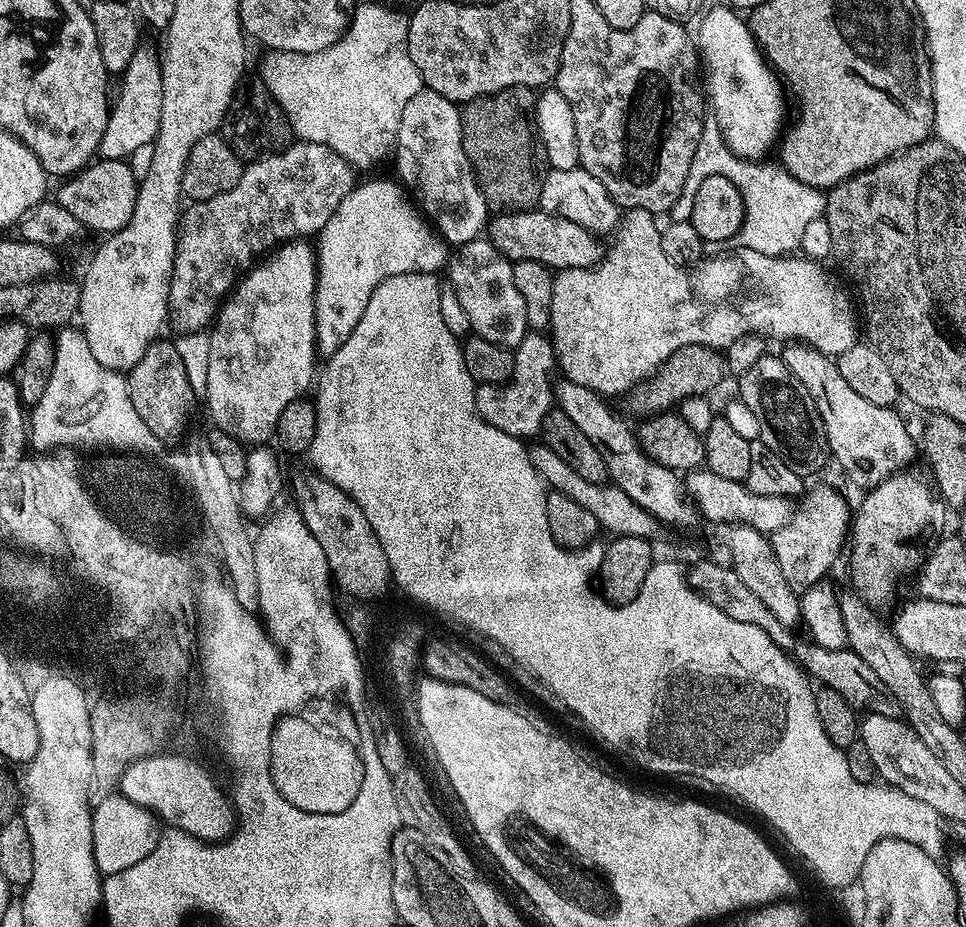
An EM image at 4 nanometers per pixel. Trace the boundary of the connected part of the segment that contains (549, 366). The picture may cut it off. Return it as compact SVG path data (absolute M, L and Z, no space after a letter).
M532 330L525 336L523 347L532 348L532 356L524 356L512 366L512 377L506 384L482 384L476 389L476 409L490 426L511 436L529 438L540 431L546 414L554 407L554 375L558 365L551 339L543 331Z

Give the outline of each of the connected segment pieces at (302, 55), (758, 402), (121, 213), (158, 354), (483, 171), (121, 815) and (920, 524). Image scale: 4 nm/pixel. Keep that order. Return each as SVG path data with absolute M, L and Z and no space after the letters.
M360 2L344 36L334 46L321 52L269 51L267 55L258 75L282 106L297 141L321 144L334 150L334 154L341 156L353 170L372 168L393 155L402 109L422 87L418 70L408 53L408 16L403 11Z
M762 355L750 370L739 377L738 382L740 400L760 427L758 439L774 454L778 454L778 458L782 458L790 470L811 478L819 468L830 464L828 439L818 414L818 406L814 406L814 398L810 398L806 386L802 386L802 382L790 374L779 355Z
M97 159L61 184L64 185L54 195L55 202L67 213L74 214L88 232L117 232L128 225L134 214L138 179L124 160Z
M158 338L150 346L146 346L146 354L142 354L137 364L126 373L130 402L134 402L134 410L138 410L138 418L146 422L150 433L163 442L176 440L185 435L184 427L188 424L188 415L192 412L192 403L198 400L196 391L190 386L190 378L186 378L186 369L182 366L182 358L178 358L178 350L171 339Z
M514 86L469 100L460 108L462 146L493 213L530 212L540 203L545 173L540 172L542 152L534 127L536 97L533 89Z
M109 794L104 800L95 801L92 808L92 849L98 870L104 876L130 870L134 862L142 862L142 858L154 850L161 831L157 817L122 795Z
M901 470L899 472L894 472L890 478L886 478L878 486L867 489L863 493L864 496L860 500L860 505L855 505L854 515L850 520L850 548L852 544L852 584L851 587L855 590L857 594L867 602L867 604L872 605L873 608L880 610L883 609L883 604L888 604L896 596L896 583L899 582L903 576L911 577L913 573L919 569L920 565L923 564L926 553L936 545L936 541L941 539L942 533L945 531L944 528L944 512L946 513L946 505L943 500L940 499L935 487L930 483L929 477L924 476L920 472L912 472L913 470Z

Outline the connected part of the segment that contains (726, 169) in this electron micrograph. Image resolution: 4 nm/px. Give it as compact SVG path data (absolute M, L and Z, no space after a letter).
M705 115L702 138L698 138L698 150L694 150L690 174L686 174L686 186L682 186L682 194L678 194L674 206L668 208L667 219L671 222L691 221L694 194L698 194L698 186L702 186L706 178L730 178L730 182L738 186L738 194L742 194L744 203L744 221L734 237L735 247L758 250L758 254L771 256L795 253L800 247L807 224L823 217L825 193L798 182L798 178L791 176L783 166L764 163L768 162L743 160L738 154L734 154L734 150L730 150L730 146L722 138L722 130L715 116Z

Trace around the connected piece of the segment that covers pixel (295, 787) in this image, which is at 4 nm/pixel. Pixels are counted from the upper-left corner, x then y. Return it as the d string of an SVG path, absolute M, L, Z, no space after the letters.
M284 714L272 729L270 742L270 774L278 791L298 810L334 814L346 810L362 785L364 764L360 753L344 738L319 732L303 724L299 715Z

